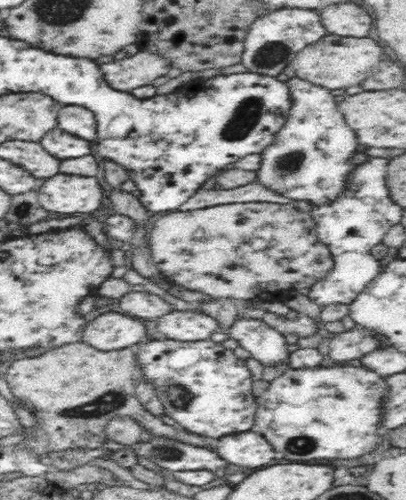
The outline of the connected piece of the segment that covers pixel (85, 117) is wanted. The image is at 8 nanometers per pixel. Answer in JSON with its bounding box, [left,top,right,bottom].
[59,105,96,140]

